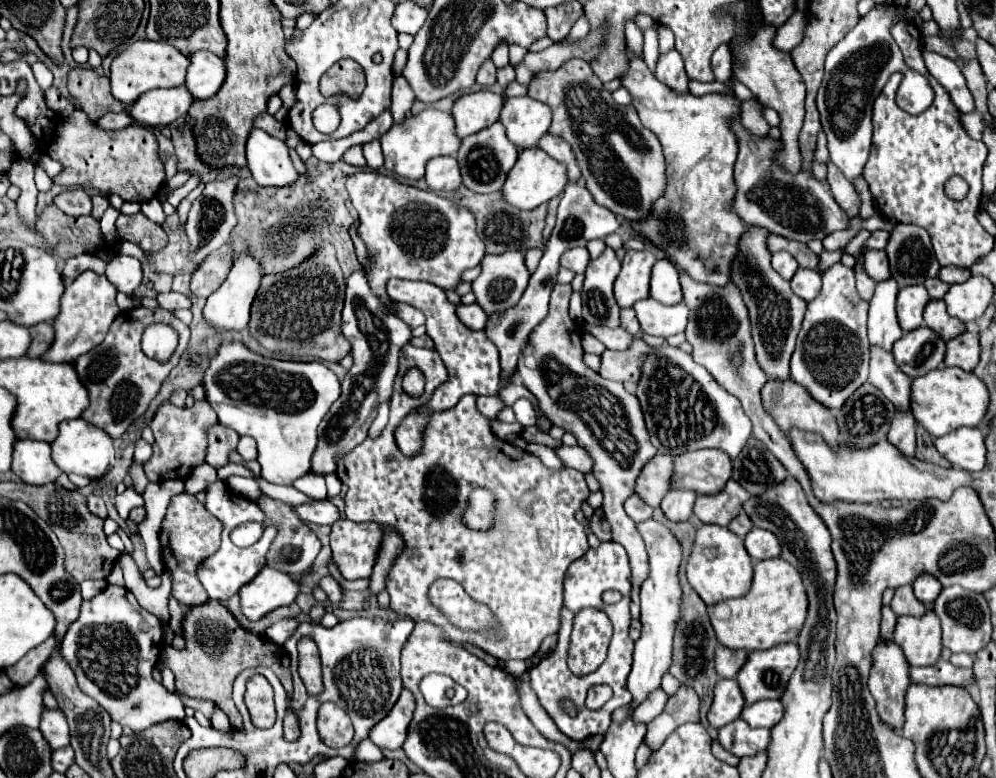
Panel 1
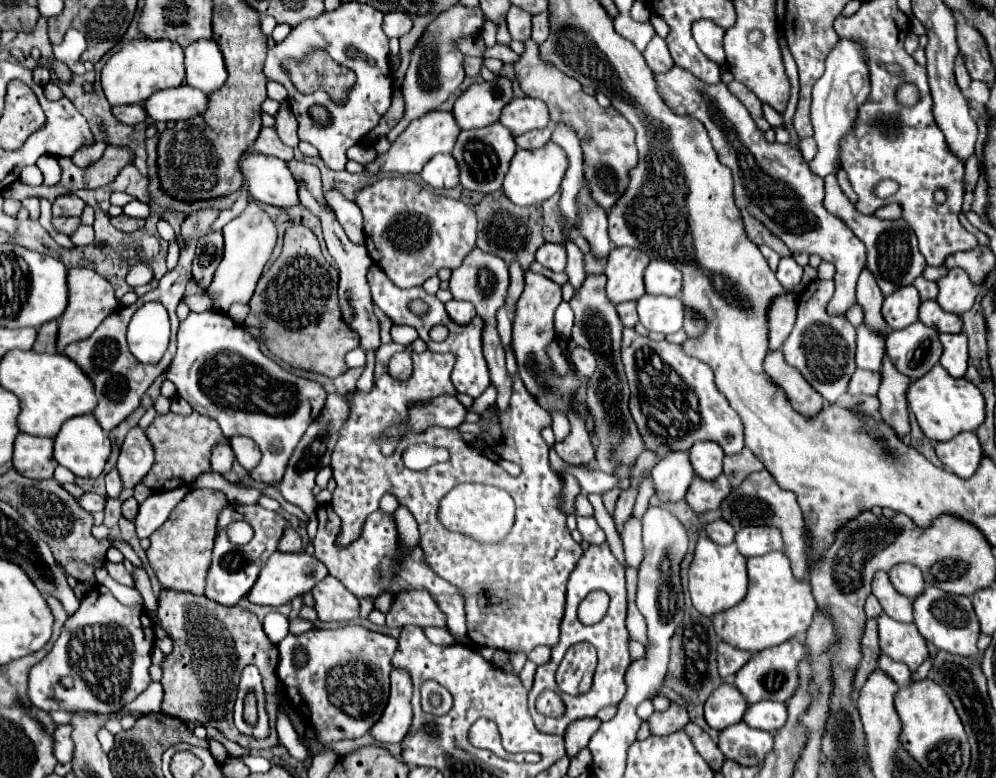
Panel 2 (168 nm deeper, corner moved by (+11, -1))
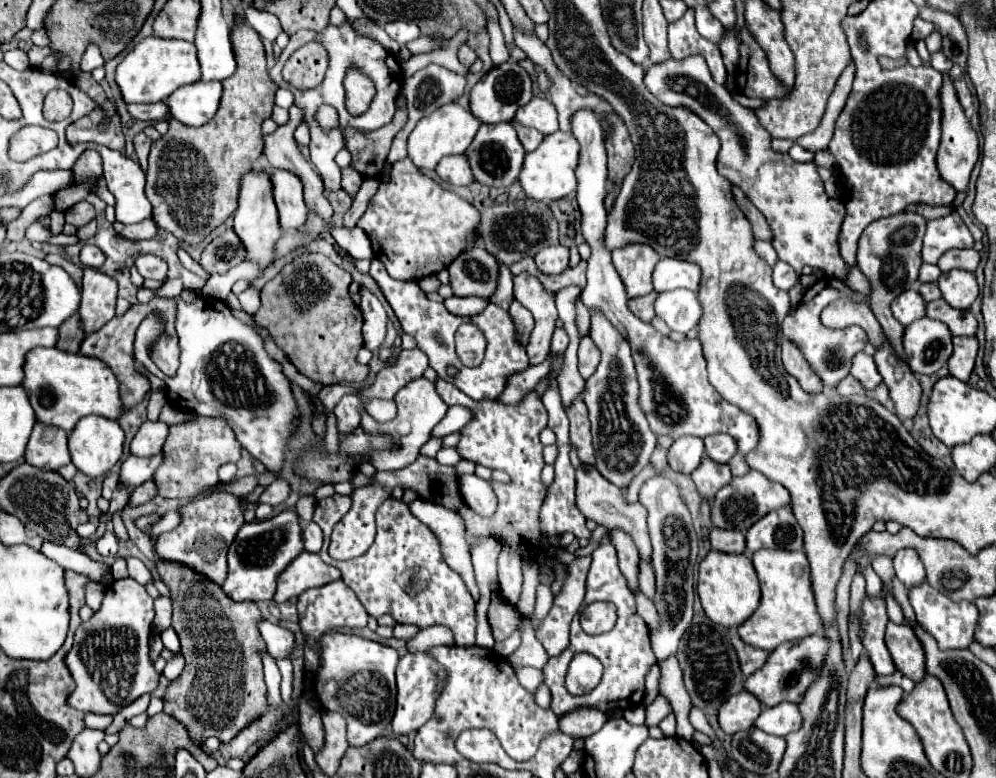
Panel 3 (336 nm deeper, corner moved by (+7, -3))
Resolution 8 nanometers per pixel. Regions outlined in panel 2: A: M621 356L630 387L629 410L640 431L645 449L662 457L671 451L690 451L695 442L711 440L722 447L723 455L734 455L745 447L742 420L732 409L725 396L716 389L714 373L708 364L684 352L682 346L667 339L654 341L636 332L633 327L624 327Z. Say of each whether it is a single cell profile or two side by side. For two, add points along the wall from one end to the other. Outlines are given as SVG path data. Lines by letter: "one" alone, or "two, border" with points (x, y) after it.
A: one

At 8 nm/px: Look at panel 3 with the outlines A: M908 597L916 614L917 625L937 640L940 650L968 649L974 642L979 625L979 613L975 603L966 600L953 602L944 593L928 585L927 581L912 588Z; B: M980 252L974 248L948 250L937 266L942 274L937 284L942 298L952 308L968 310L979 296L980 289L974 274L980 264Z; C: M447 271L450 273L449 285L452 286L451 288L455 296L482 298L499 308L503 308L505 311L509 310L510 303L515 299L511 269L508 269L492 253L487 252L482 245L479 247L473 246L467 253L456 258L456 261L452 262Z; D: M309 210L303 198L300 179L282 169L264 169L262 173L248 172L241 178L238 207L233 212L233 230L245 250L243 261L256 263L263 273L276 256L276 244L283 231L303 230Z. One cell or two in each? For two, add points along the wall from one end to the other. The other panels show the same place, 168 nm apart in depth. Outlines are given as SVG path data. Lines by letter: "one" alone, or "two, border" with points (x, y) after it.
A: one
B: two, border (942, 273), (953, 268), (968, 269), (973, 273)
C: two, border (501, 263), (498, 270), (498, 284), (489, 301)
D: two, border (268, 169), (272, 201), (278, 216), (279, 226), (283, 230)

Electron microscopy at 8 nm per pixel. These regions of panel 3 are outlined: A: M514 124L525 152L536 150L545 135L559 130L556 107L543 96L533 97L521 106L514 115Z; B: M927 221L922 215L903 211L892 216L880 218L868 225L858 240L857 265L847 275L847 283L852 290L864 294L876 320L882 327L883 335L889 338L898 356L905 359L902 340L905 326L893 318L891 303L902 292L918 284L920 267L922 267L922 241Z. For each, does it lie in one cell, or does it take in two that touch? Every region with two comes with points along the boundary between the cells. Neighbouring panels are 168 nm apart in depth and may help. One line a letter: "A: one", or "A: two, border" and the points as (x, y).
A: two, border (515, 124), (533, 127), (545, 134)
B: two, border (855, 266), (868, 281), (870, 287), (868, 300)

